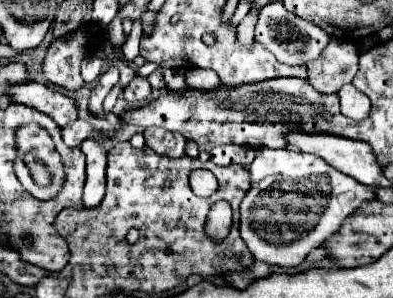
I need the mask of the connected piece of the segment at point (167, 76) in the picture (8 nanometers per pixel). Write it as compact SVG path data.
M166 70L166 72L164 72L164 80L166 80L166 86L168 86L170 92L180 92L180 94L182 94L184 88L186 88L184 76L172 74L172 70Z

